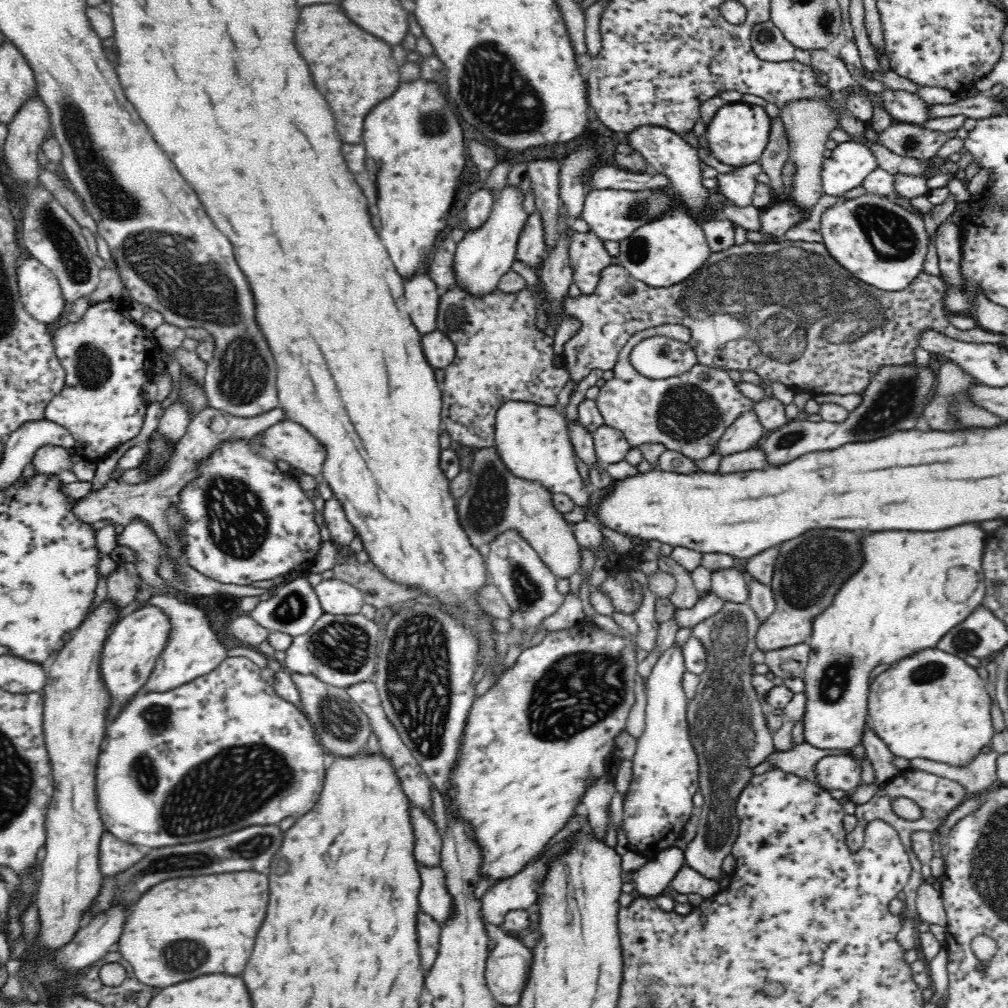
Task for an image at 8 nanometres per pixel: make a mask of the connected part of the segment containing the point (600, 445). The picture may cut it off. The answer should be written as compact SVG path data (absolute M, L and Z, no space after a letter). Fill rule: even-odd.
M602 425L592 434L596 455L602 464L614 464L625 460L626 453L631 449L626 437L617 428Z

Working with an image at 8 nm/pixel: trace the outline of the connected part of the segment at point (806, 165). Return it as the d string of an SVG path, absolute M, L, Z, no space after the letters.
M848 86L841 91L830 93L826 98L806 98L806 100L792 100L786 102L780 109L780 118L784 123L784 130L790 139L790 161L797 164L797 173L794 177L793 186L795 193L790 198L798 207L810 212L823 193L822 172L820 165L824 159L822 152L826 149L824 144L830 138L830 134L838 128L838 120L847 111L848 94L860 94L870 103L877 104L885 110L883 96L880 93L870 92L856 86Z

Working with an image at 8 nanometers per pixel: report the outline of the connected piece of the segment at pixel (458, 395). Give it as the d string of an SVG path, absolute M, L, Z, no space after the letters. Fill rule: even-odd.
M458 284L439 298L437 330L445 334L456 346L456 360L446 368L446 380L442 386L444 406L441 408L442 430L446 430L451 440L463 444L464 448L489 447L496 440L497 410L508 401L519 400L550 405L566 412L558 404L558 394L570 380L564 366L554 365L554 337L546 335L536 325L536 303L529 290L504 293L496 287L484 296L472 295L466 287Z

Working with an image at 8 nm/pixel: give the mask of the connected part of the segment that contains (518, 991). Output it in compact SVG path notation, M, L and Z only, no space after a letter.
M486 924L490 938L496 940L497 945L490 951L489 959L486 962L486 981L492 997L497 1005L504 1007L519 1007L522 997L528 986L528 980L532 976L534 966L534 949L524 945L522 940L504 934L496 924Z

